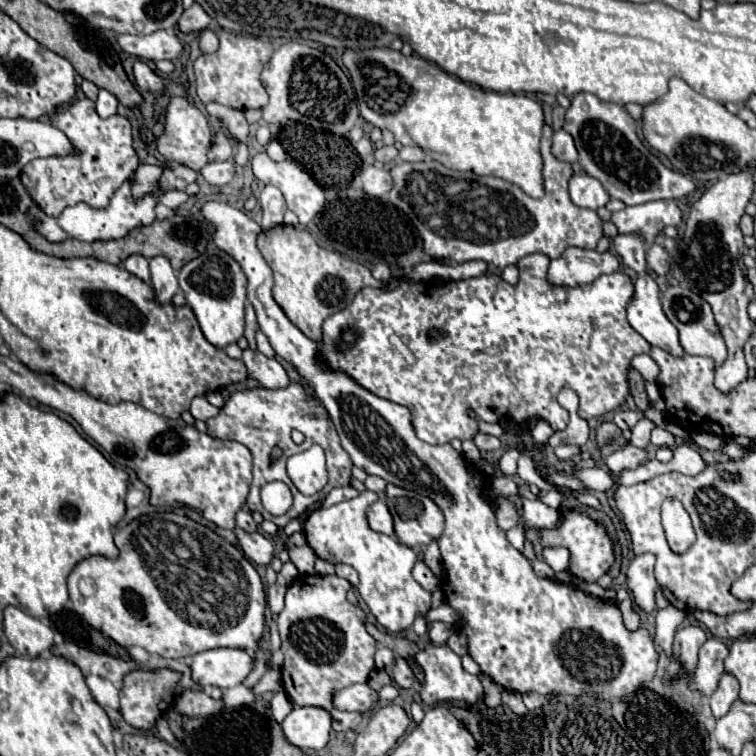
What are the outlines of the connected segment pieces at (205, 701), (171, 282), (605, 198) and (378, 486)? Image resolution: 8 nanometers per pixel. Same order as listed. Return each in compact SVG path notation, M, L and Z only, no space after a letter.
M184 690L174 702L174 708L190 718L216 714L218 710L222 710L222 706L224 706L224 698L214 700L204 690Z
M156 256L150 260L150 274L152 274L152 286L156 290L156 300L160 304L168 304L172 296L178 292L178 278L164 256Z
M576 172L570 178L570 198L576 206L588 208L588 210L598 210L610 202L610 196L604 190L604 186L600 186L596 178L584 172Z
M368 476L364 484L366 484L368 490L372 490L376 494L384 494L384 490L388 486L388 482L384 482L384 478L380 478L380 476Z

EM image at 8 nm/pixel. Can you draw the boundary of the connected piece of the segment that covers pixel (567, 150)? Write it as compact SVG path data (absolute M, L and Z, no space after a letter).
M558 130L554 132L554 138L552 138L552 152L558 160L564 160L564 162L578 162L578 152L576 152L576 146L574 146L574 138L566 132L566 130Z

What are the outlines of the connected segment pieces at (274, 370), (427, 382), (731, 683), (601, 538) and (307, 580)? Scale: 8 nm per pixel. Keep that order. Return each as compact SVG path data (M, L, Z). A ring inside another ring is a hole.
M246 348L242 354L242 360L248 368L248 374L254 380L258 380L258 384L262 388L278 390L278 388L286 388L290 384L286 370L282 368L282 364L276 358L268 358L258 350Z
M528 254L520 260L520 280L518 284L508 284L504 282L500 276L496 274L482 274L476 278L466 278L466 280L444 280L444 282L410 282L410 280L400 280L396 288L386 290L386 288L364 288L356 294L354 302L350 306L346 306L344 310L328 316L324 320L322 326L322 342L318 344L318 364L324 370L336 370L336 372L344 372L348 374L354 382L358 382L362 388L366 388L368 392L392 400L396 404L404 404L412 410L414 414L414 430L416 436L428 444L448 444L454 438L458 440L468 440L478 432L478 424L468 418L468 408L472 408L478 418L482 418L484 422L498 422L502 420L506 414L520 426L520 430L528 428L530 420L546 420L554 430L564 430L568 426L568 412L564 408L560 408L560 404L556 402L556 394L568 386L572 388L578 398L580 398L580 408L578 408L578 416L584 420L590 418L604 418L608 412L614 412L616 408L622 408L626 404L626 398L630 396L630 384L628 384L628 370L632 368L632 358L638 354L648 354L648 350L652 348L636 330L632 330L632 326L626 320L626 306L632 300L632 290L634 284L632 280L622 274L622 272L612 272L612 274L604 274L600 278L596 278L592 284L586 286L552 286L548 282L548 262L550 258L546 254ZM438 330L440 336L432 338L430 332ZM400 342L408 348L408 352L412 354L414 362L408 362L404 358L404 354L400 352Z
M724 672L714 694L710 696L710 708L716 718L724 716L730 710L732 702L738 698L738 690L740 690L740 684L736 682L736 678L732 678L732 674Z
M560 510L560 518L556 528L540 530L542 546L550 548L566 548L570 552L570 572L586 582L596 582L614 566L614 542L608 530L578 510Z
M298 576L286 592L286 606L278 616L284 666L282 682L286 694L298 706L322 706L332 716L336 732L350 732L362 724L362 716L332 706L332 694L356 682L368 682L374 670L376 640L366 632L366 614L346 600L350 582L330 576Z

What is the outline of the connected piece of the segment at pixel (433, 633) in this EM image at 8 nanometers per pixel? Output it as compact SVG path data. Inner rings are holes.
M432 622L428 636L430 636L432 644L442 644L442 642L448 640L448 636L450 636L452 632L454 632L454 626L452 626L452 624L446 624L446 622Z

